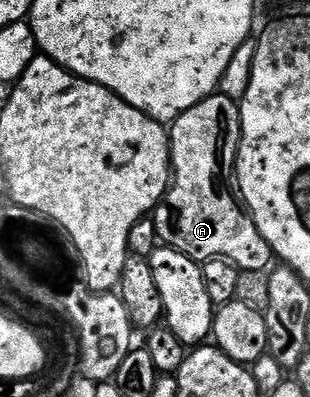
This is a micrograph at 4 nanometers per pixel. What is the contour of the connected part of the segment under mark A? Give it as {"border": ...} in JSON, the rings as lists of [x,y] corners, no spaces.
{"border":[[[220,94],[211,95],[199,102],[199,106],[191,106],[191,110],[174,120],[168,134],[171,183],[167,202],[158,204],[151,216],[153,225],[157,227],[158,241],[198,262],[221,256],[243,272],[265,272],[274,263],[273,251],[259,234],[253,217],[235,191],[237,147],[241,144],[241,110],[238,101]]]}

